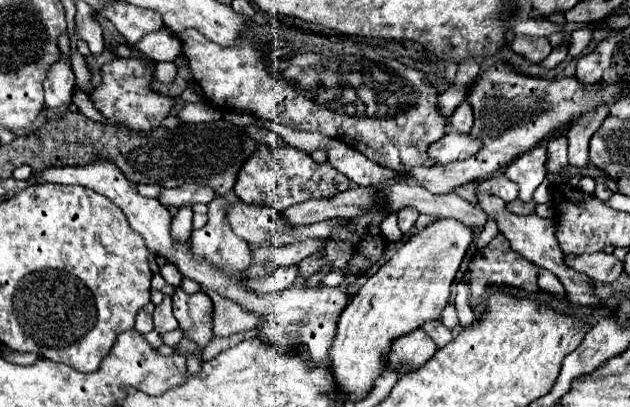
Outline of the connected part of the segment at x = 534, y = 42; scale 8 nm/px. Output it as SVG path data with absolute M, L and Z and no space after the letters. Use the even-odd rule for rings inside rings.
M516 35L512 41L512 49L524 55L530 61L542 61L550 55L552 45L546 37L530 37L530 35Z

